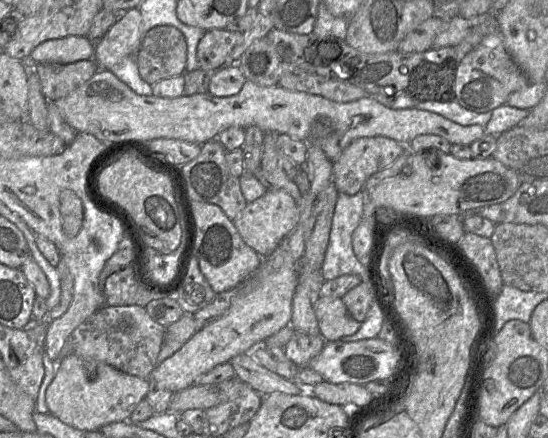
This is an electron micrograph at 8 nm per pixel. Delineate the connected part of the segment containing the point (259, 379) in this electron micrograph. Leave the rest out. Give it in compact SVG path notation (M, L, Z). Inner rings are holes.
M246 353L235 356L229 362L235 370L236 377L262 395L274 392L289 395L311 394L309 389L314 387L285 379L256 363L253 357Z

